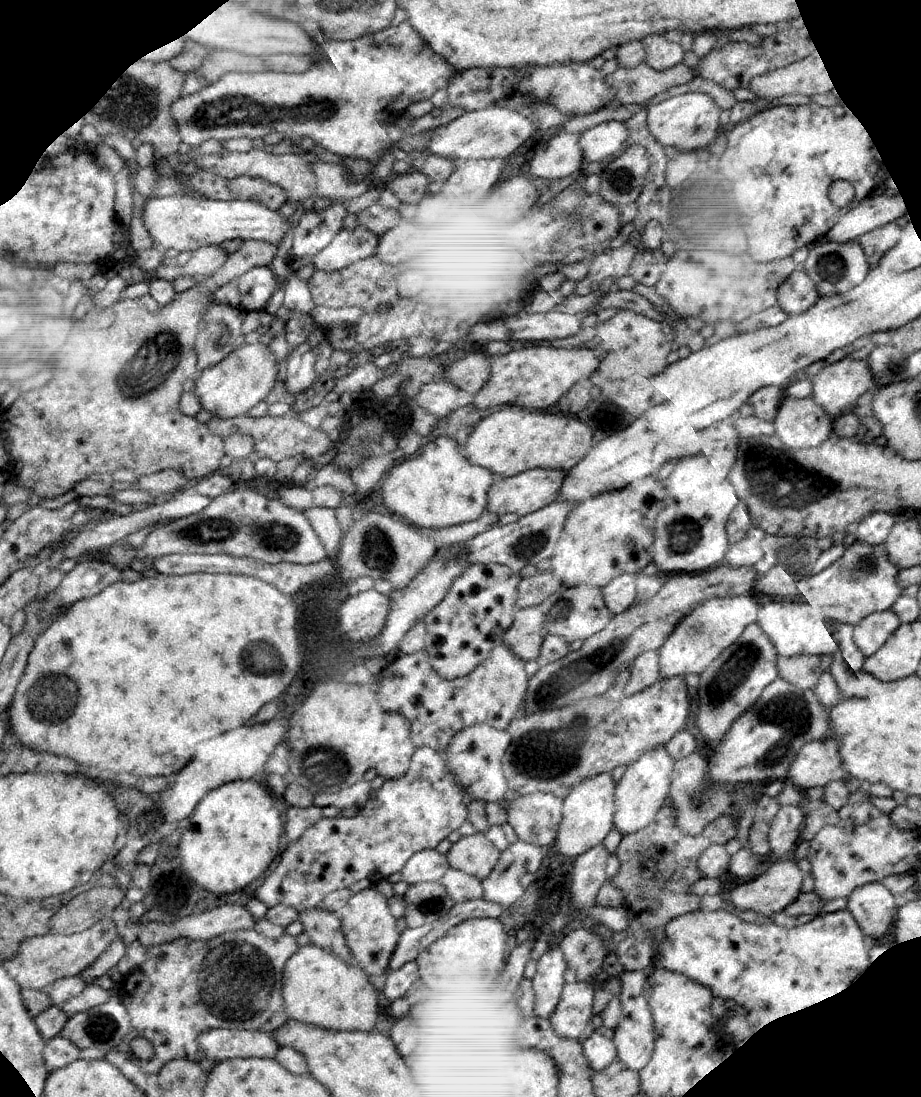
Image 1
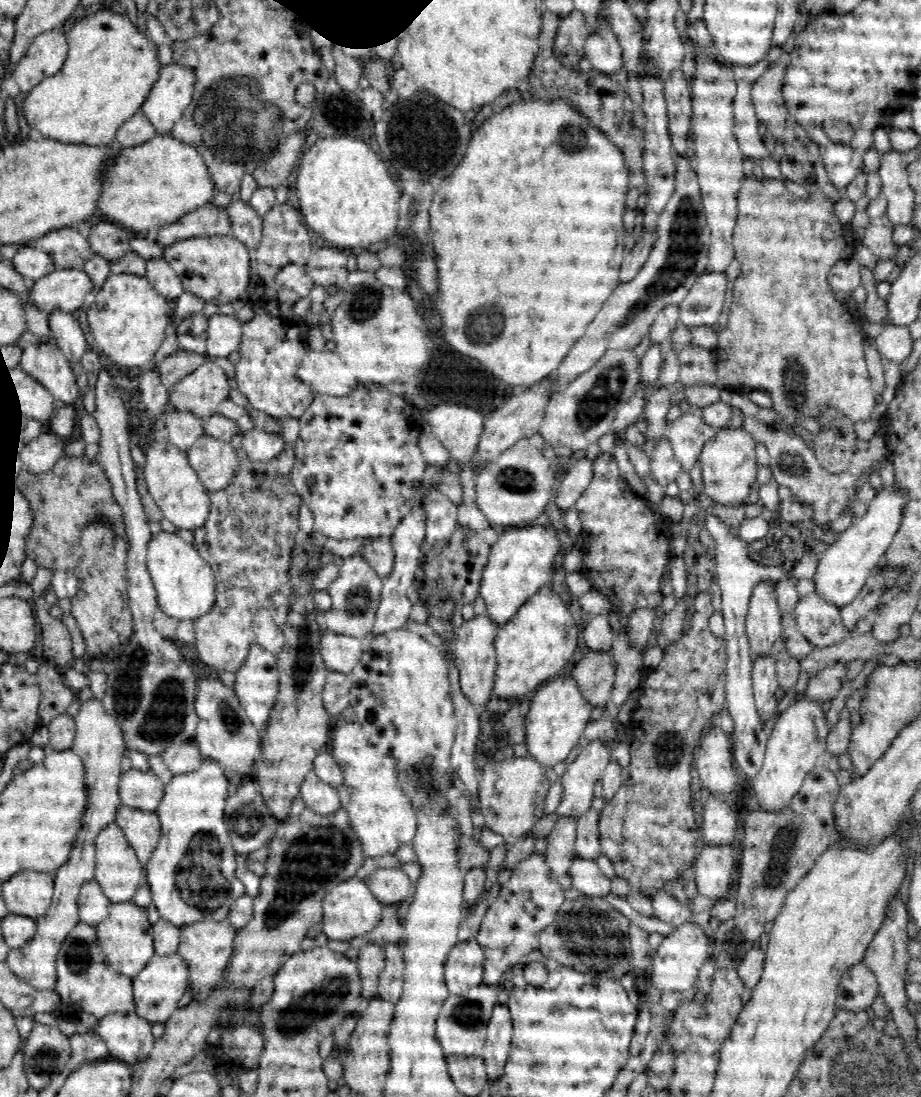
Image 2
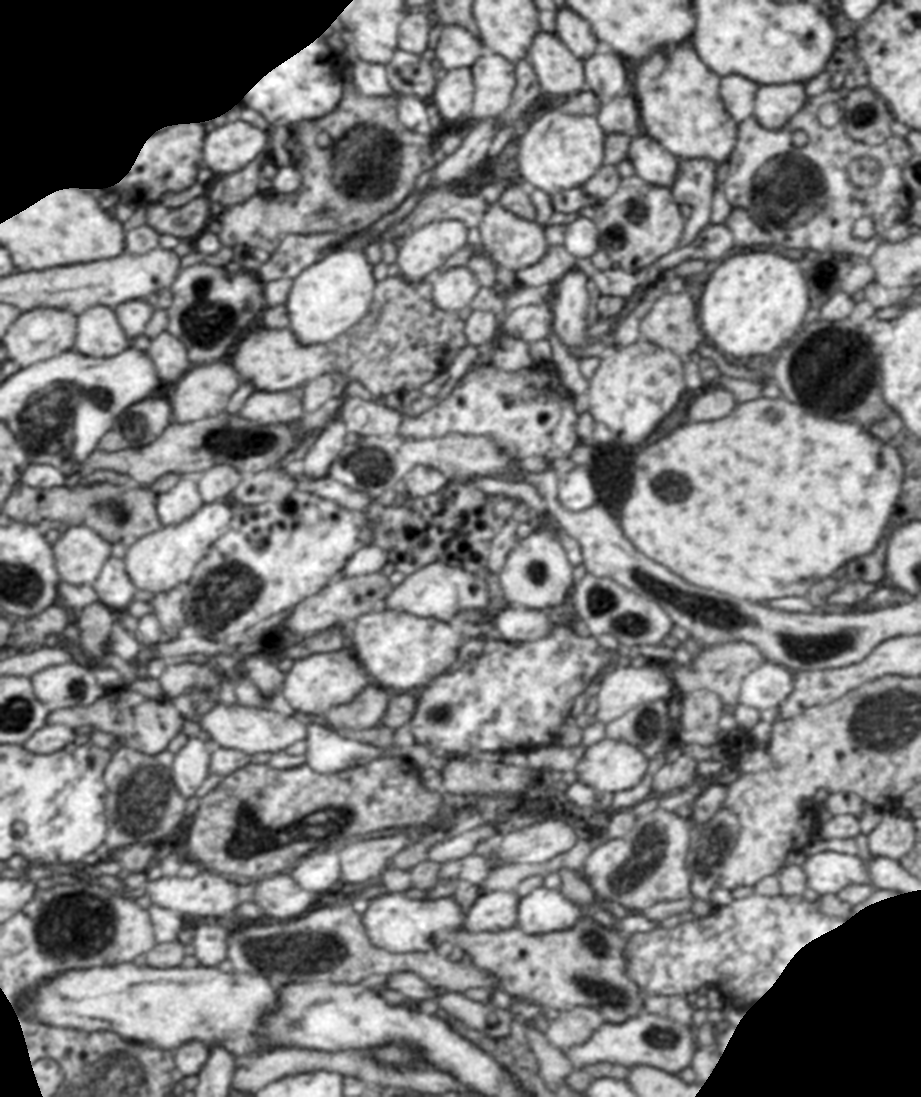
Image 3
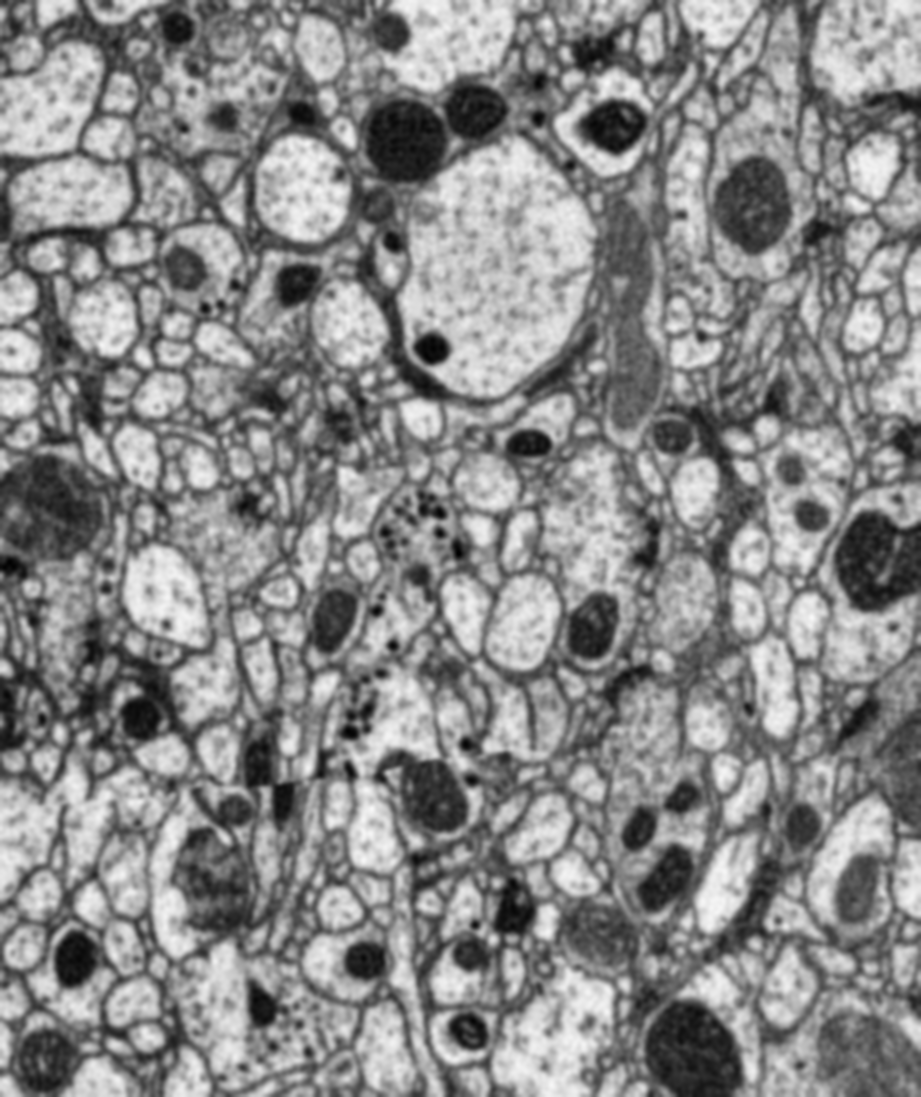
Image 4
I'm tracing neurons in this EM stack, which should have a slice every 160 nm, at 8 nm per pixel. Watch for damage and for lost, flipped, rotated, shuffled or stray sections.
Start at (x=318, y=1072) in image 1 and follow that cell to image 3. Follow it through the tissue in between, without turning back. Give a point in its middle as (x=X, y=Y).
(x=633, y=0)

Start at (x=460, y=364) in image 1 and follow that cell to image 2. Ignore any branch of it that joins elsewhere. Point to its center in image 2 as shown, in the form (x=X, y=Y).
(x=594, y=675)

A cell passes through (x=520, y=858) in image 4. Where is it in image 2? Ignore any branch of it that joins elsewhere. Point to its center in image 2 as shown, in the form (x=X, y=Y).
(x=578, y=783)

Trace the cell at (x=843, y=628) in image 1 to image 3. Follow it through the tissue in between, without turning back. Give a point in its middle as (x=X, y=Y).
(x=133, y=317)

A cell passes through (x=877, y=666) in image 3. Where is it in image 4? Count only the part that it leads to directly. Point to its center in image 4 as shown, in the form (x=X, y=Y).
(x=688, y=253)

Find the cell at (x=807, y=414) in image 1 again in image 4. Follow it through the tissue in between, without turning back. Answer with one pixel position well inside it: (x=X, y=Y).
(x=339, y=909)

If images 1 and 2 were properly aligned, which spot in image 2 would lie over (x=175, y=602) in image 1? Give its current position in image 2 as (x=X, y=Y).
(x=590, y=280)

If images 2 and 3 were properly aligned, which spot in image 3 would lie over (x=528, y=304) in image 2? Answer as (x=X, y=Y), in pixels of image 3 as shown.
(x=713, y=528)

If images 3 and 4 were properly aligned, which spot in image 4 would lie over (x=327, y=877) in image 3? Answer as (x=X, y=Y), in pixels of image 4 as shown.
(x=737, y=785)

